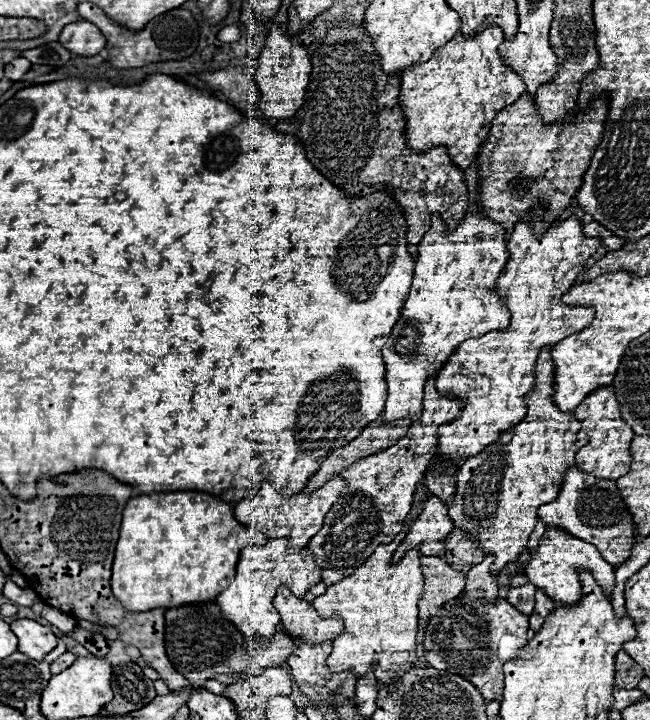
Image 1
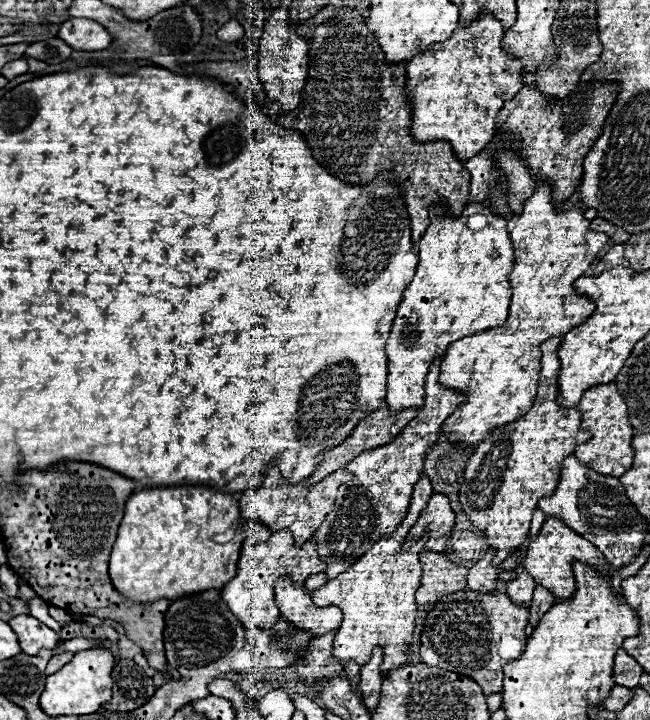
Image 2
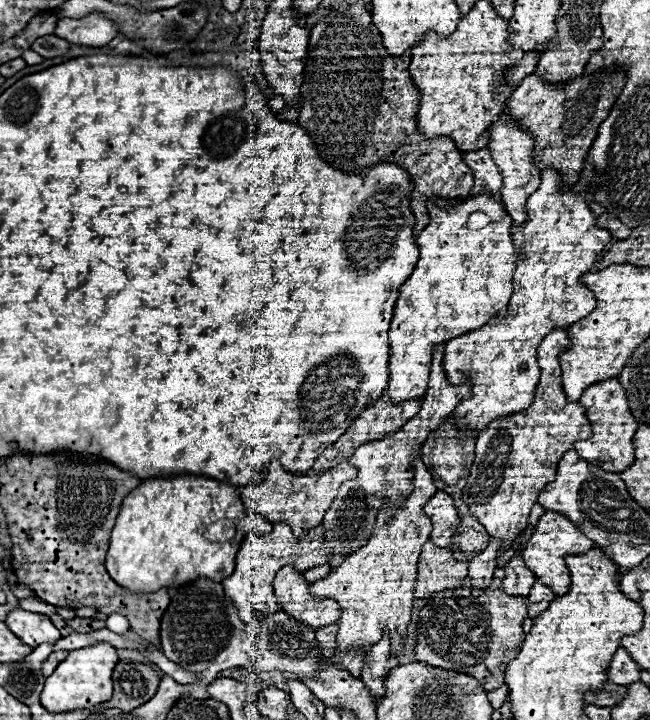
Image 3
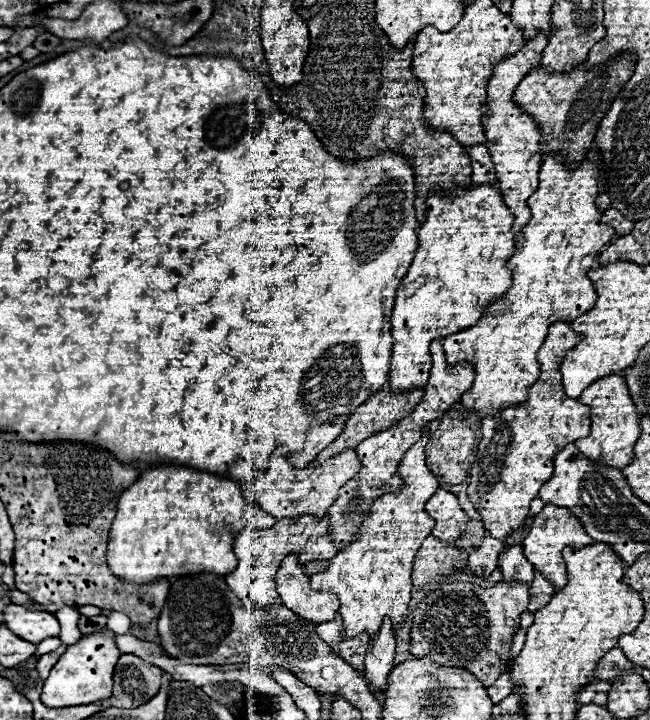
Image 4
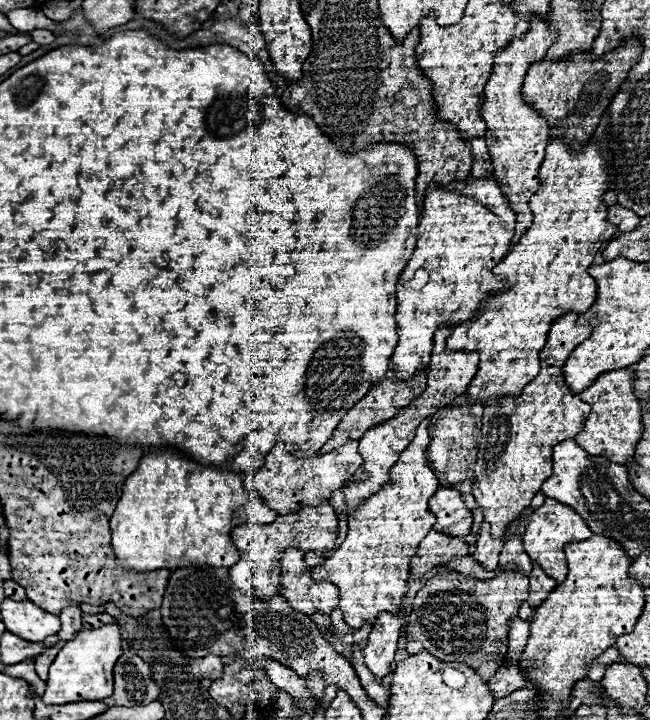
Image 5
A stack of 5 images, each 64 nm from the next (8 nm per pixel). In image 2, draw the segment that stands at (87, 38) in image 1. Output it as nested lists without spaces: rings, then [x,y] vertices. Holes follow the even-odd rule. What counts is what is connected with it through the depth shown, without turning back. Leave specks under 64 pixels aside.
[[[72,18],[64,22],[58,30],[58,38],[78,52],[104,50],[112,42],[110,34],[98,22],[88,18]]]

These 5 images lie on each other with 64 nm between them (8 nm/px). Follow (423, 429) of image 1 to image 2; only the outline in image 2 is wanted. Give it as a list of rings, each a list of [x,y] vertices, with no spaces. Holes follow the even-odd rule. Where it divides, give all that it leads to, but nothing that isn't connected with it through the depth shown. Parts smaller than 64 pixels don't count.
[[[434,360],[430,374],[426,376],[426,400],[424,408],[420,408],[418,416],[402,430],[394,442],[374,448],[370,452],[360,454],[352,462],[348,462],[348,472],[354,474],[352,482],[342,484],[336,496],[334,508],[326,514],[320,530],[316,530],[316,552],[326,564],[326,578],[334,580],[340,572],[352,566],[352,560],[360,558],[376,540],[388,536],[396,530],[396,524],[404,520],[404,510],[408,510],[408,500],[412,498],[412,488],[424,470],[424,458],[432,450],[438,440],[440,426],[460,404],[464,404],[466,396],[462,392],[446,390],[438,384],[440,360]]]

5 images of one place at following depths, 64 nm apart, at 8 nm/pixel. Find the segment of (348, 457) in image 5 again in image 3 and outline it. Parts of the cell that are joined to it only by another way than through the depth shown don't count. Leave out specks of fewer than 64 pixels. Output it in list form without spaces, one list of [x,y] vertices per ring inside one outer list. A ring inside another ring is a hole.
[[[272,460],[268,464],[266,480],[262,484],[246,486],[242,490],[242,500],[244,500],[244,506],[248,512],[262,514],[272,524],[286,522],[292,528],[292,532],[296,532],[296,536],[302,536],[304,532],[308,532],[308,528],[316,528],[322,524],[322,518],[324,518],[326,510],[332,506],[332,500],[336,498],[338,488],[346,480],[352,480],[354,476],[356,476],[356,468],[352,468],[348,464],[348,460],[340,462],[332,470],[322,472],[320,476],[312,476],[312,474],[294,476],[294,474],[282,470],[278,460]]]

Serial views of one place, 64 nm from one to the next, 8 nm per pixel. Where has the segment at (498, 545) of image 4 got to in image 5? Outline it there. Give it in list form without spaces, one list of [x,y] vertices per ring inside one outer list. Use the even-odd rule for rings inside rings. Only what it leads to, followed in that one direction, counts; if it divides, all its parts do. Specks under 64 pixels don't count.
[[[482,522],[478,544],[476,544],[476,550],[472,552],[476,562],[484,570],[496,570],[498,568],[498,554],[502,552],[502,548],[504,548],[504,542],[502,540],[494,540],[490,536],[490,524]]]

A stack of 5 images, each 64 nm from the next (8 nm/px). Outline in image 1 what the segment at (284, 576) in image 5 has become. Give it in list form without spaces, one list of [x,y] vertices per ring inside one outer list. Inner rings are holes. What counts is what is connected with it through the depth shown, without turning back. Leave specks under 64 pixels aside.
[[[278,588],[274,606],[280,612],[280,630],[288,632],[298,644],[334,642],[342,632],[340,618],[320,618],[314,606],[296,598],[288,588]]]

